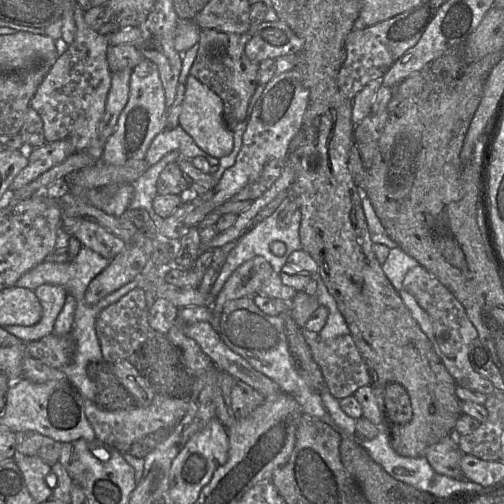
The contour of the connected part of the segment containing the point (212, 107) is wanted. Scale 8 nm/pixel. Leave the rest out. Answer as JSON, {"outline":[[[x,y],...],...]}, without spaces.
{"outline":[[[189,75],[186,81],[186,93],[182,104],[179,125],[192,137],[200,149],[215,158],[225,157],[233,149],[233,131],[230,131],[225,125],[222,100],[192,75]]]}

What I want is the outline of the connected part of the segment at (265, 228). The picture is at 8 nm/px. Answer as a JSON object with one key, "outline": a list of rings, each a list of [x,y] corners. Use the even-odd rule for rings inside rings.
{"outline":[[[288,197],[270,216],[260,221],[258,224],[251,226],[249,230],[241,235],[241,237],[237,240],[234,249],[227,256],[220,273],[211,287],[211,295],[213,297],[217,297],[230,275],[246,261],[256,256],[262,256],[271,265],[274,273],[278,274],[281,272],[282,267],[287,263],[288,256],[296,250],[301,250],[299,238],[299,228],[301,223],[300,210],[297,209],[295,211],[293,214],[293,221],[291,221],[287,227],[279,227],[278,224],[278,216],[280,211],[282,211],[290,201],[293,200],[290,200],[290,197]],[[275,241],[281,241],[286,245],[286,252],[283,256],[277,256],[271,251],[271,244]]]}

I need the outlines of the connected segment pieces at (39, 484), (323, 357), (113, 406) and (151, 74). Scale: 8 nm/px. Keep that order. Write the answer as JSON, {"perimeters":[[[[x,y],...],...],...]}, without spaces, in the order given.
{"perimeters":[[[[16,453],[13,460],[21,470],[27,488],[37,503],[52,498],[52,489],[49,487],[46,478],[50,474],[54,481],[53,487],[56,483],[56,478],[50,465],[39,457],[20,453]]],[[[303,329],[303,336],[314,361],[322,372],[325,386],[333,397],[340,400],[354,395],[360,387],[370,385],[371,378],[367,365],[350,334],[339,336],[332,341],[324,341],[320,339],[319,333]]],[[[105,360],[91,361],[87,373],[96,386],[95,403],[101,409],[116,411],[137,405],[134,396],[116,376],[113,364]]],[[[144,58],[133,69],[128,102],[119,116],[114,133],[106,143],[101,161],[124,166],[145,160],[152,141],[167,128],[167,117],[168,108],[158,67]]]]}

